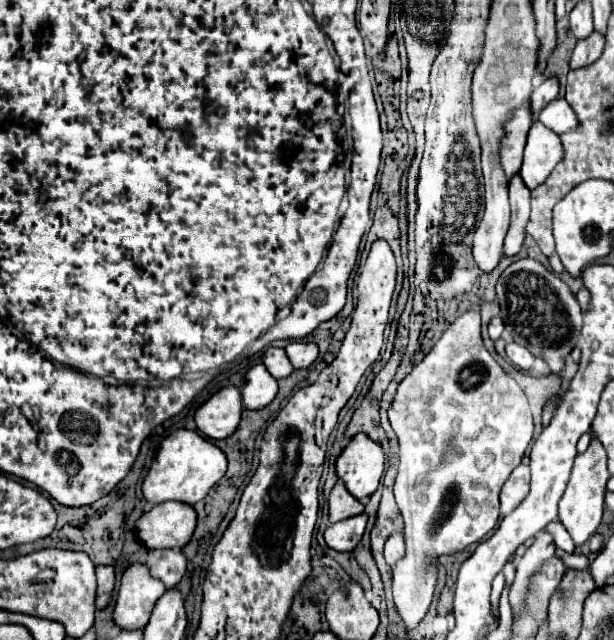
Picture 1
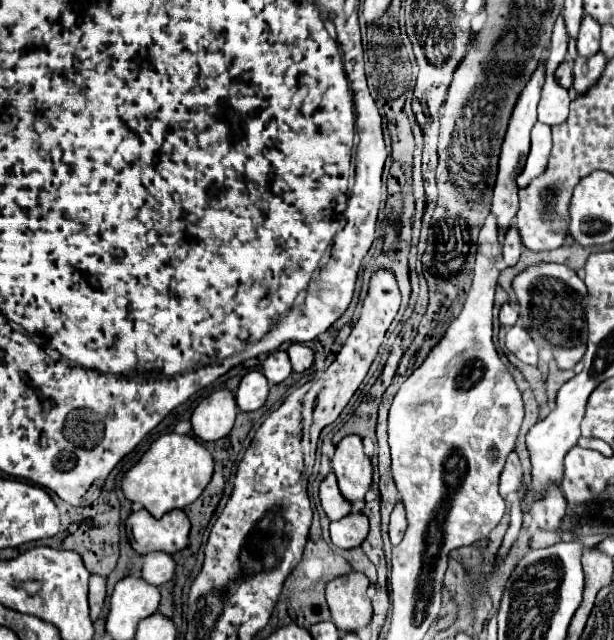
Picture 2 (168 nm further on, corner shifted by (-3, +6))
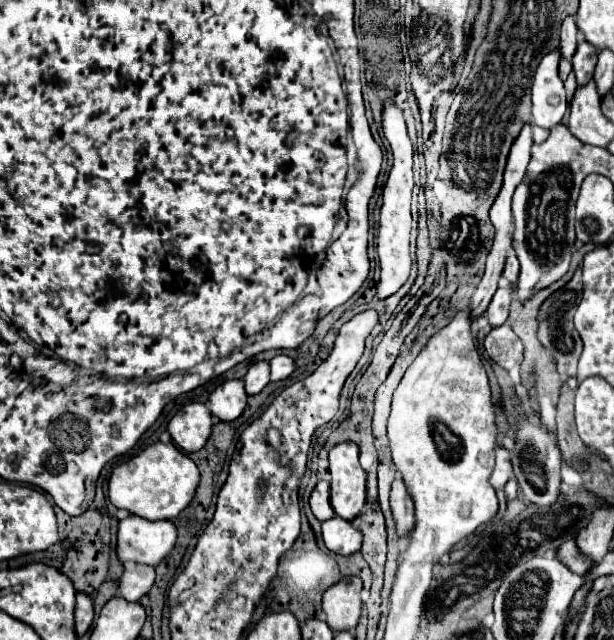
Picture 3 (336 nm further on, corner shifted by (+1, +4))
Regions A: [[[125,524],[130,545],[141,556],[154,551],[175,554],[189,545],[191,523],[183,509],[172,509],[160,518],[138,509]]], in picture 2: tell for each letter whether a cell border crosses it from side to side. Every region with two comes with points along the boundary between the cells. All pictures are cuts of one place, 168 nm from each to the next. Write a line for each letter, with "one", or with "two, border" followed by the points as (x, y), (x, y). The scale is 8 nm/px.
A: one

